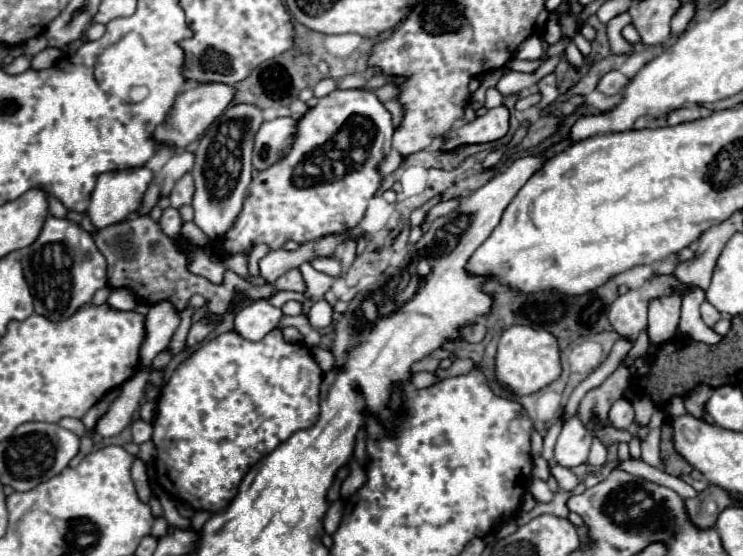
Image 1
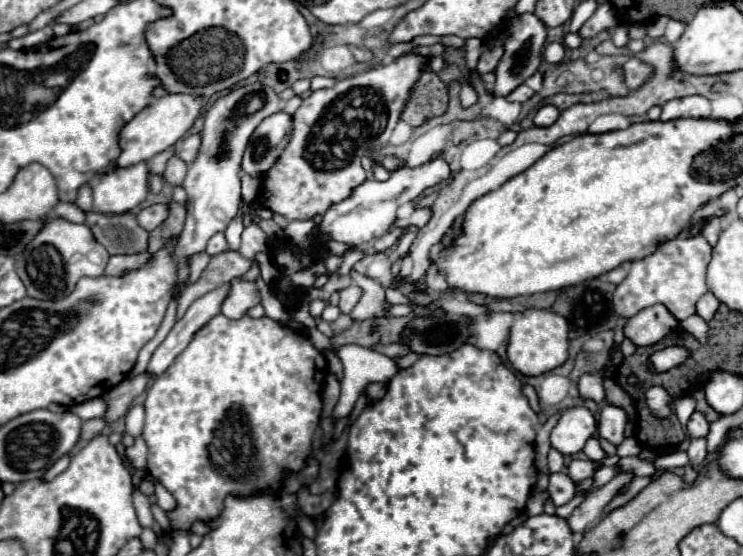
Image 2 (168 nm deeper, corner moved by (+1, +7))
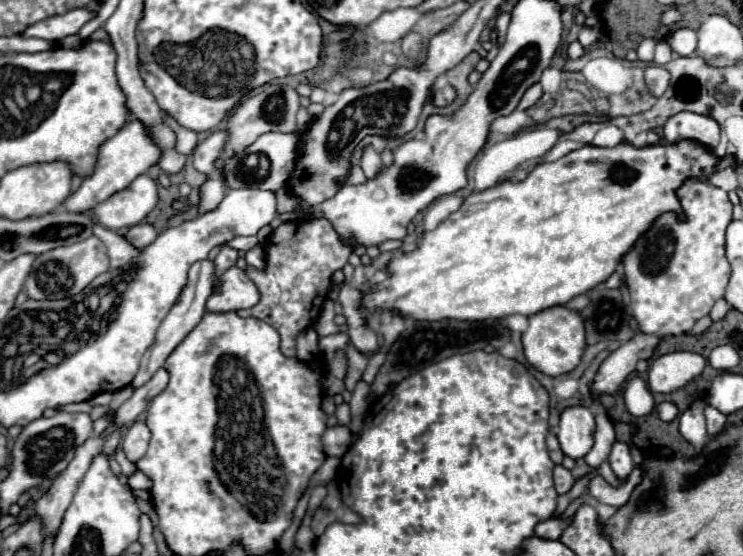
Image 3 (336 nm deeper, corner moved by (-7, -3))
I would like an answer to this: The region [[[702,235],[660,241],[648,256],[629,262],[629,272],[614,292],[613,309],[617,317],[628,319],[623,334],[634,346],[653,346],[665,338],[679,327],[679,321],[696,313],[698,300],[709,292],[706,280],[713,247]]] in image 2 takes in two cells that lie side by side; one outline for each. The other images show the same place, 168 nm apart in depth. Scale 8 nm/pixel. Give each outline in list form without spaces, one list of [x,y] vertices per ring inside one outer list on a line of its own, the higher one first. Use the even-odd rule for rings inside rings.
[[[676,236],[673,240],[660,241],[648,256],[629,262],[629,272],[613,295],[613,309],[617,317],[632,318],[640,310],[662,304],[669,315],[678,321],[696,313],[696,304],[708,291],[707,269],[711,260],[712,246],[702,236]]]
[[[662,304],[644,308],[627,321],[623,334],[638,348],[653,346],[679,327],[678,319]]]

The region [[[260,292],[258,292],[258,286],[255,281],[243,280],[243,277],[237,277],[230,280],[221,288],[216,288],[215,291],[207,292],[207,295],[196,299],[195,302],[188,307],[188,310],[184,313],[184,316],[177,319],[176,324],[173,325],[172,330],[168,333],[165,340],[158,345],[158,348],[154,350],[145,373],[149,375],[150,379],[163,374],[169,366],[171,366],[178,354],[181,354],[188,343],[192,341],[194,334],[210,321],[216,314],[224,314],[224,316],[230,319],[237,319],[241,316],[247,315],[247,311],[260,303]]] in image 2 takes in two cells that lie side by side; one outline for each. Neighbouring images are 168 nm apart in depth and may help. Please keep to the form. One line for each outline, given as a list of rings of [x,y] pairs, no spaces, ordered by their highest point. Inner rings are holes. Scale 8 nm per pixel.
[[[237,277],[229,281],[229,292],[221,301],[220,310],[224,316],[237,319],[247,315],[247,311],[260,303],[260,292],[255,281]]]
[[[229,283],[215,291],[207,292],[207,295],[196,299],[195,302],[188,307],[184,316],[177,319],[172,330],[168,333],[165,340],[154,350],[145,373],[150,379],[163,374],[169,366],[171,366],[178,354],[181,354],[188,343],[192,341],[194,334],[210,321],[213,316],[220,314],[221,301],[229,292]]]

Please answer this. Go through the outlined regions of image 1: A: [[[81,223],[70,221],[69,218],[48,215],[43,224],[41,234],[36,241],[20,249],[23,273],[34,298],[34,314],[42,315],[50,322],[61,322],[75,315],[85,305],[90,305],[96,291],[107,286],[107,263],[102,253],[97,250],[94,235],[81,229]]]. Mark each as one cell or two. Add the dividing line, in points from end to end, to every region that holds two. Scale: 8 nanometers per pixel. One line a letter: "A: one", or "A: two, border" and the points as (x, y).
A: one

